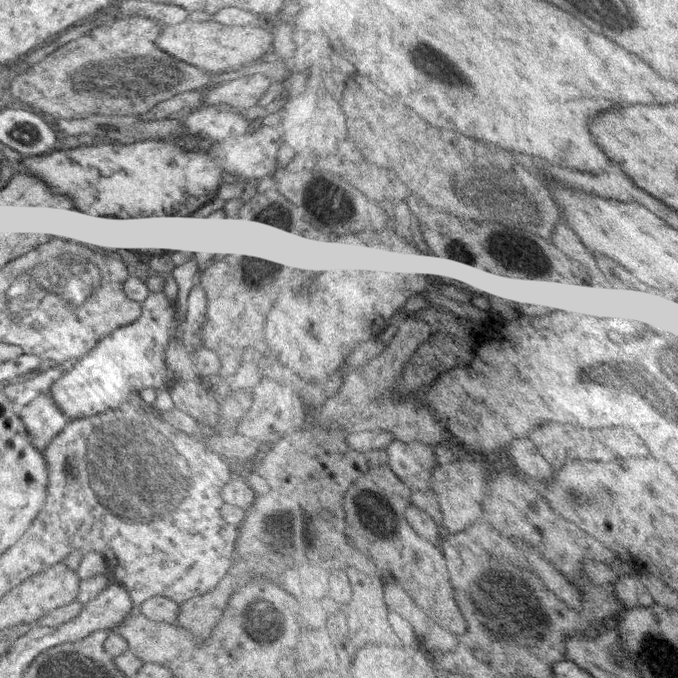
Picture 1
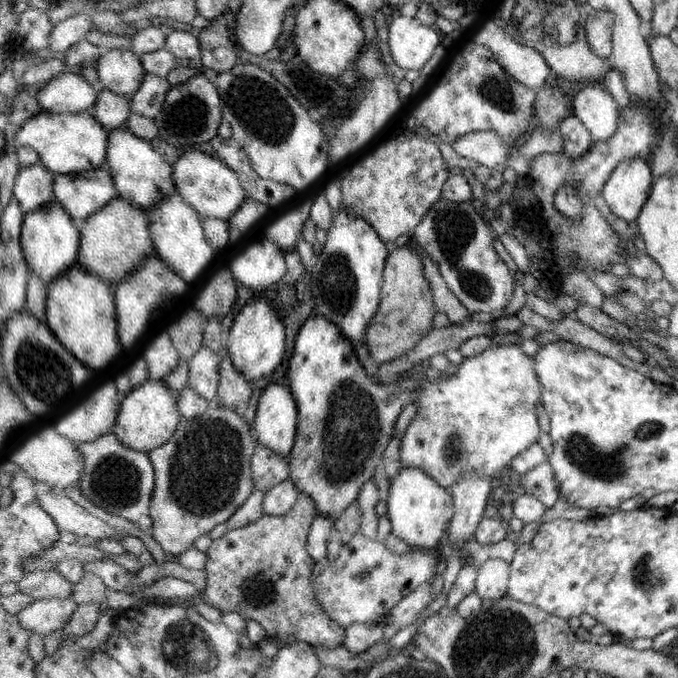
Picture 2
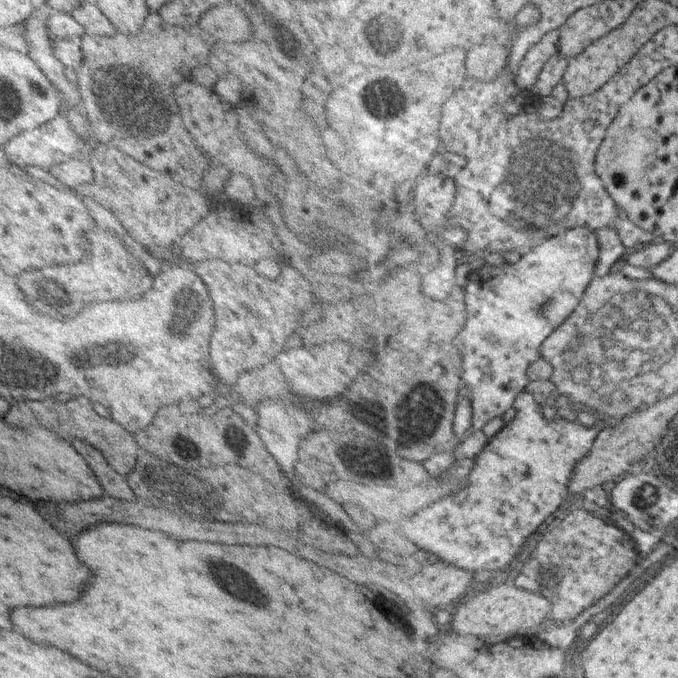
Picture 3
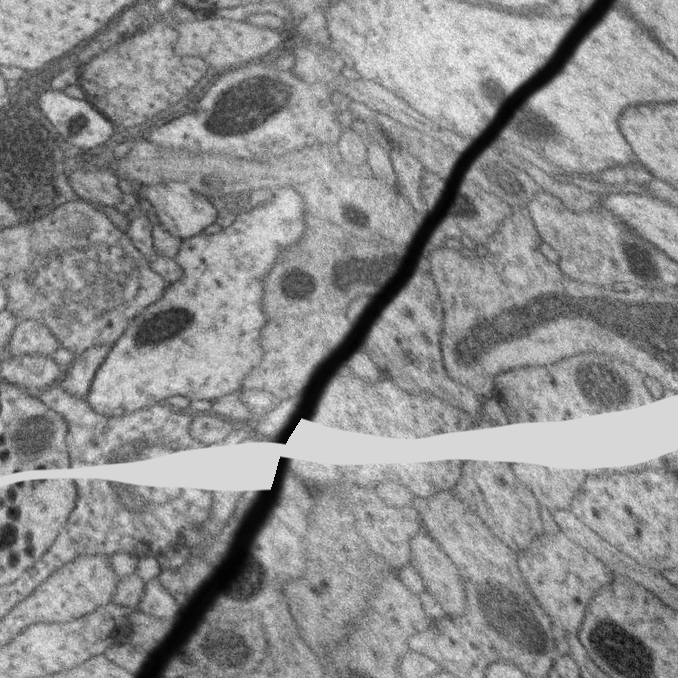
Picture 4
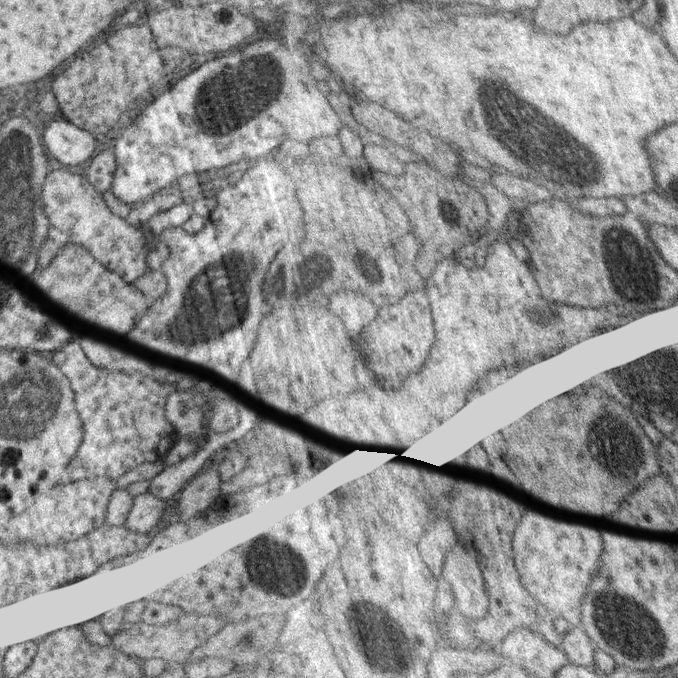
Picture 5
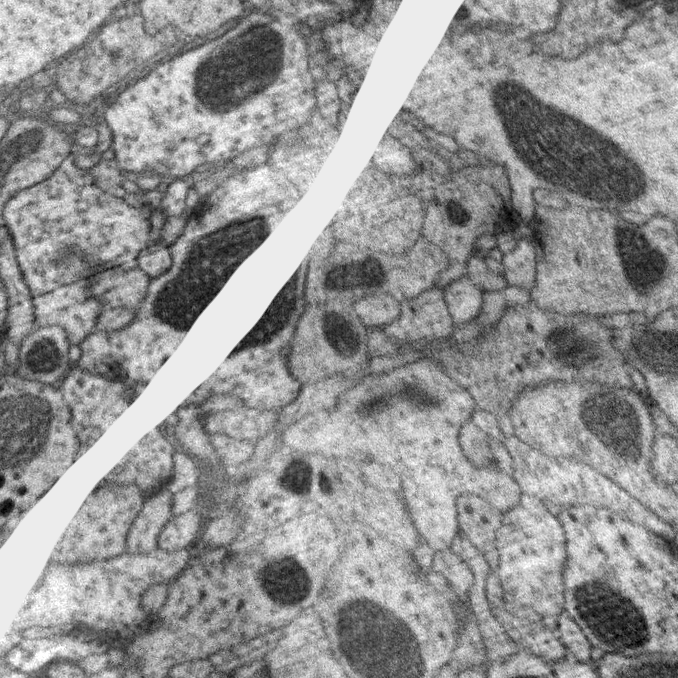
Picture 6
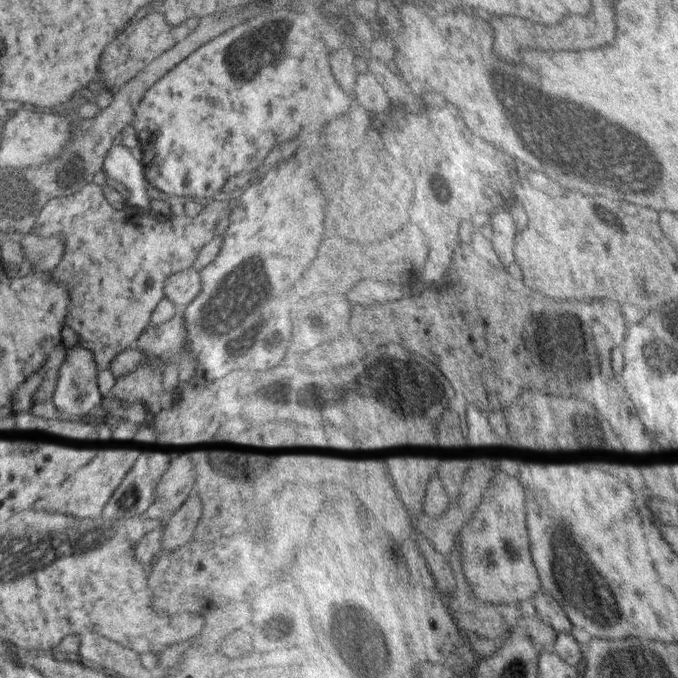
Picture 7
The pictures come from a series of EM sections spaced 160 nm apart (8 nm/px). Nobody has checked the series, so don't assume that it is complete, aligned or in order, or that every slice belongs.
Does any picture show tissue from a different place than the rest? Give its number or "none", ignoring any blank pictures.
2

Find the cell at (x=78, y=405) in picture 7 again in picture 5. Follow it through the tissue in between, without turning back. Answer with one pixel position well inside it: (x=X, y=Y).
(x=14, y=327)

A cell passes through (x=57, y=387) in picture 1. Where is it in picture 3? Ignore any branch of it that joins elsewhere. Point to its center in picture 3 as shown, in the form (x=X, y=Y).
(x=512, y=308)

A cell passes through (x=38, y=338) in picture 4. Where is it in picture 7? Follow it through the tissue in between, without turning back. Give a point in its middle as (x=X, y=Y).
(x=115, y=267)

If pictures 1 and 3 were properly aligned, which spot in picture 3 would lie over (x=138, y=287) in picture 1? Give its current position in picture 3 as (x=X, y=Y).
(x=546, y=369)

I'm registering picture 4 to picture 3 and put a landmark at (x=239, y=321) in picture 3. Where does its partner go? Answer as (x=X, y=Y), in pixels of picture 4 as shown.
(x=420, y=345)

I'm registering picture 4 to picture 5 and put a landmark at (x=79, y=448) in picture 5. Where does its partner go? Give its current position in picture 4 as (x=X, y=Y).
(x=87, y=494)

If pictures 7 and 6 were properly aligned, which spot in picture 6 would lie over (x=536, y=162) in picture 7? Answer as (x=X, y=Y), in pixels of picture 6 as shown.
(x=541, y=171)

